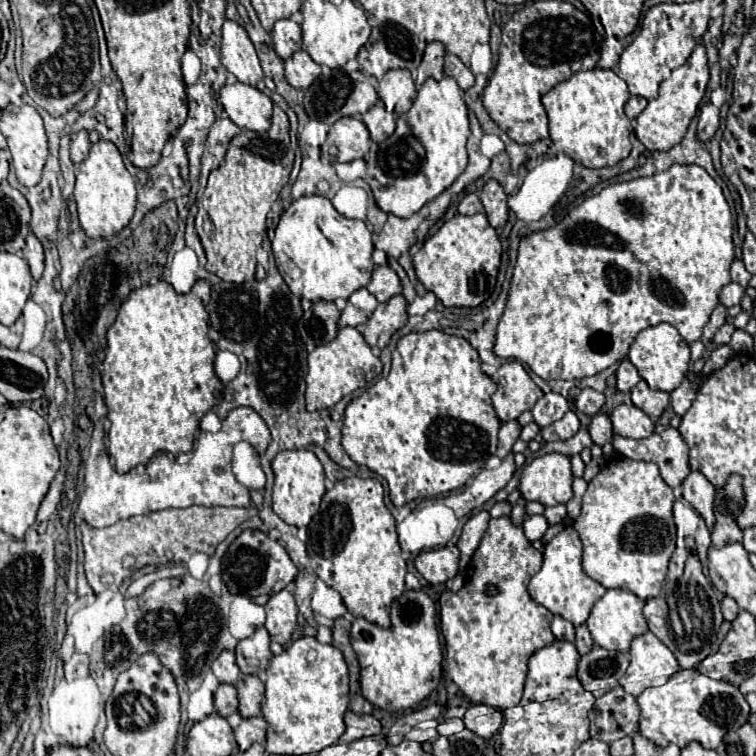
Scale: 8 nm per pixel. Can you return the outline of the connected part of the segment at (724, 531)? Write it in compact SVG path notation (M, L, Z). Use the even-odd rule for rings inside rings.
M731 473L727 483L715 489L715 501L713 501L715 525L711 529L713 547L723 547L727 543L743 541L743 531L737 525L737 517L741 515L743 505L745 505L743 477Z

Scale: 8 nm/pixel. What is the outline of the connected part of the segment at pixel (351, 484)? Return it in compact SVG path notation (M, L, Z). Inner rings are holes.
M347 477L329 489L319 513L309 523L307 551L317 561L317 577L337 589L345 607L355 617L365 617L377 625L391 625L389 607L405 591L407 565L399 549L395 519L383 503L383 485L379 479Z

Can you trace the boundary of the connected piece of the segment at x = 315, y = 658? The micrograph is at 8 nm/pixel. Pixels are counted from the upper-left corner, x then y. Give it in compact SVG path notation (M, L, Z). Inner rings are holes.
M301 637L297 639L289 649L285 649L281 655L273 657L269 667L267 667L267 681L265 681L265 697L261 701L261 711L263 711L263 717L265 721L269 723L267 727L267 743L265 743L265 749L267 753L277 753L277 755L309 755L309 753L319 753L321 749L333 745L339 741L339 737L343 735L343 729L345 729L345 723L343 723L343 715L347 711L347 705L349 705L349 673L347 673L347 665L345 665L345 659L343 659L343 653L333 647L333 645L323 645L319 643L315 637Z

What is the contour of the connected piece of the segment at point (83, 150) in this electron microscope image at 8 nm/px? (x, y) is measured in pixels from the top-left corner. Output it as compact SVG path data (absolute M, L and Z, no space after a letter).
M87 131L75 133L75 137L71 139L71 161L81 163L87 157L89 147L91 147L91 143L89 143L89 137L87 137Z

